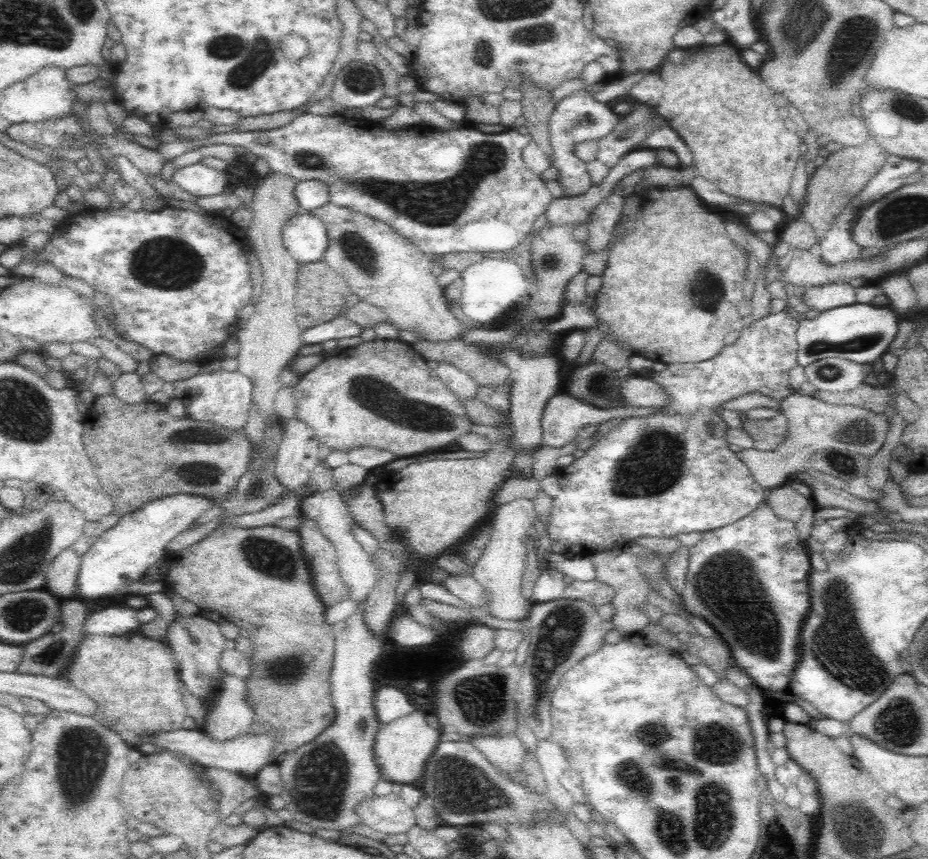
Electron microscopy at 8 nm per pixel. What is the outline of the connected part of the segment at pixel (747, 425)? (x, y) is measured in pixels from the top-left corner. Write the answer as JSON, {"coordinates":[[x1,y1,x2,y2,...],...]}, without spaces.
{"coordinates":[[783,412,764,420,747,420,742,416,742,429,753,438,755,449,768,452,785,441,789,431,788,417]]}

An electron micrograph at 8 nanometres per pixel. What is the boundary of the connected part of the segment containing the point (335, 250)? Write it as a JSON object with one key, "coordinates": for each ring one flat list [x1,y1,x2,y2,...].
{"coordinates":[[330,202,310,213,320,218,327,230,328,246,321,260,348,283,350,290,359,296,360,300,369,302,384,312,388,321,395,327,409,330,419,339,434,340,434,342,456,340,470,330,468,325,458,321,450,311,450,304,444,297,445,289,438,286,439,278,432,275,432,260,428,258,430,255,418,249,412,241,406,240,384,222,378,222,370,216,358,214,350,208,336,206]]}

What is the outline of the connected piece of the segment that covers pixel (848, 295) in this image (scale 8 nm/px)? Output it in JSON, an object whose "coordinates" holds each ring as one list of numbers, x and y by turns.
{"coordinates":[[849,283,811,286,804,290,803,297,808,308,822,312,838,306,857,303,855,288]]}

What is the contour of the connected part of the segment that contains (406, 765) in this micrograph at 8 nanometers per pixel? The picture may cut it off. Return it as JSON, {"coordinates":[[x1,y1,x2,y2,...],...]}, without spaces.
{"coordinates":[[416,709,392,722,382,724,374,742,374,759,382,778,391,782,410,784,422,776,430,754,436,750,443,733,441,727,432,728,426,721,426,711]]}

